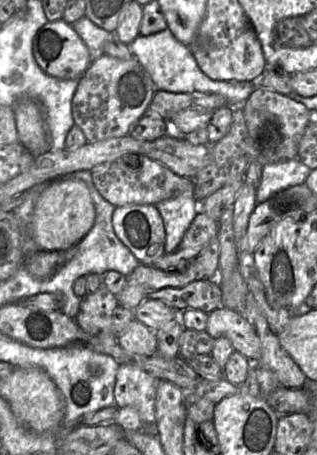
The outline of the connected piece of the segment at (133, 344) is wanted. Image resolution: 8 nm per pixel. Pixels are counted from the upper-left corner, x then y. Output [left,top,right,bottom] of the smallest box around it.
[117,319,157,356]

